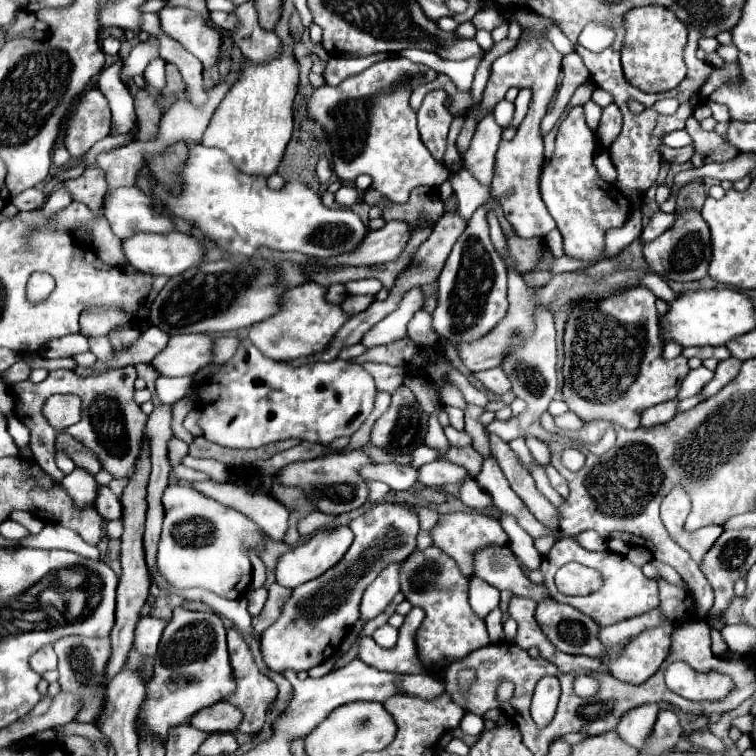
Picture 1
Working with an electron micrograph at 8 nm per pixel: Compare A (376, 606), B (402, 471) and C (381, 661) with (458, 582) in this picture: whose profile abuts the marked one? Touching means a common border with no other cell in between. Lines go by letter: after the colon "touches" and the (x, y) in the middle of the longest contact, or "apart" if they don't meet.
A: touches (398, 576)
B: apart
C: touches (416, 639)

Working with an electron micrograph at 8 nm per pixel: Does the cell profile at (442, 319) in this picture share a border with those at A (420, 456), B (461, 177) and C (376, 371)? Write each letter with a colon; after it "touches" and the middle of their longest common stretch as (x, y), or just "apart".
A: apart
B: touches (474, 211)
C: apart

